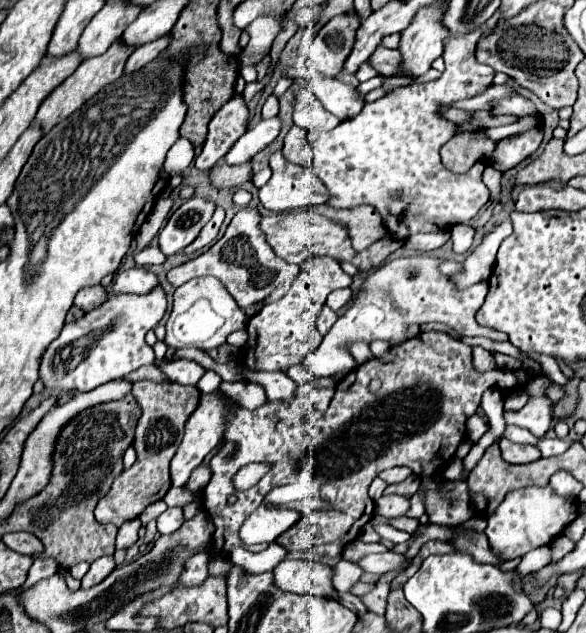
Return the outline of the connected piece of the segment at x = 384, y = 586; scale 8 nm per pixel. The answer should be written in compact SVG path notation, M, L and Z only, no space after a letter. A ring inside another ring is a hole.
M394 572L394 574L384 574L384 576L378 580L378 584L376 584L376 588L374 588L372 592L360 596L360 600L362 600L362 604L366 606L368 612L374 612L374 614L378 614L378 616L384 616L386 598L388 598L388 594L390 594L390 580L392 580L396 574L398 574L398 572Z

